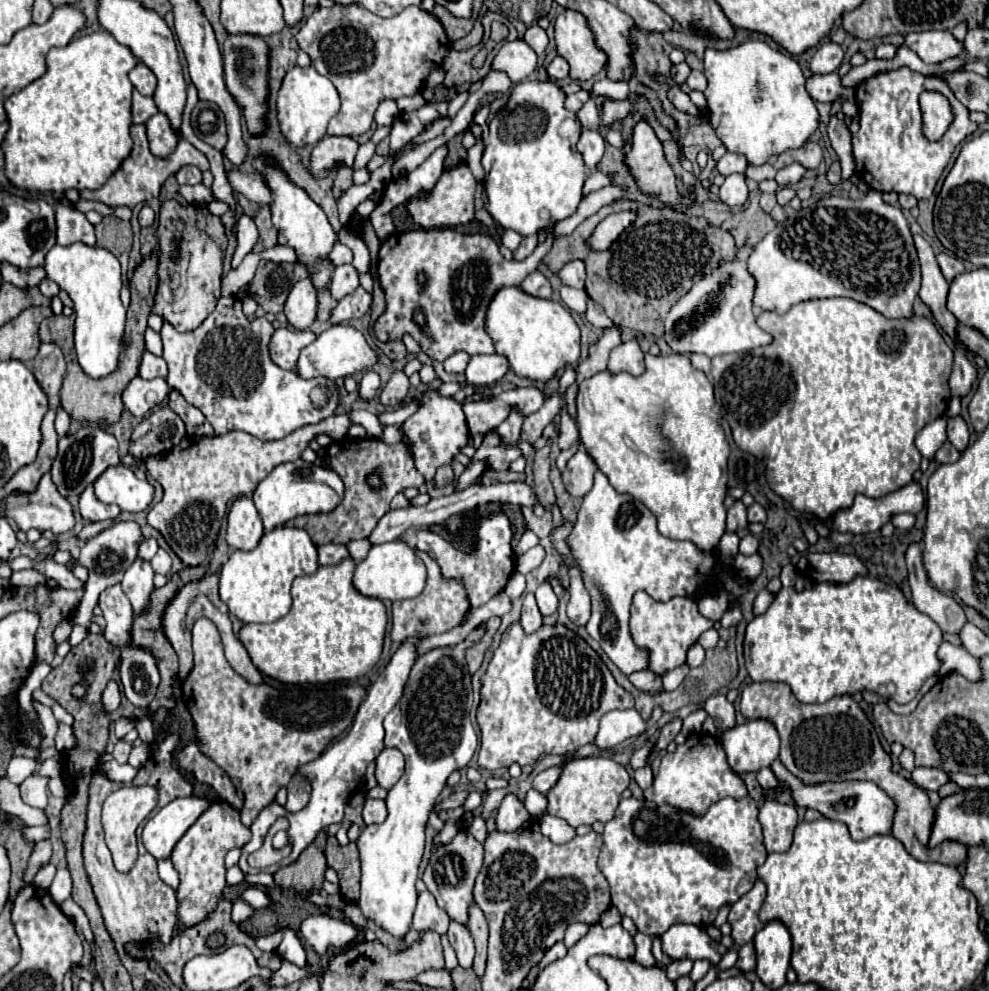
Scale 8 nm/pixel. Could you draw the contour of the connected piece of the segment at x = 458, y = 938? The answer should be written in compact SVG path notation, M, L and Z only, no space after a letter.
M451 922L447 936L449 936L449 942L451 942L457 958L459 958L459 966L461 968L471 968L473 958L475 958L475 946L473 946L473 938L471 938L467 926Z

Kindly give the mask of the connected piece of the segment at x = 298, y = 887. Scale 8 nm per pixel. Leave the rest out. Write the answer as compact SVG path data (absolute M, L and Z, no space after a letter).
M317 834L317 838L301 852L301 856L293 864L283 866L275 872L275 882L283 888L293 888L295 892L319 890L327 870L325 842L327 834Z

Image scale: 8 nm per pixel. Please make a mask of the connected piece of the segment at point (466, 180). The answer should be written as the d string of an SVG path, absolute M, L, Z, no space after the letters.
M461 164L457 168L451 168L447 172L443 172L443 176L439 178L439 182L435 184L435 188L431 190L431 194L423 200L413 198L407 202L407 210L413 216L413 220L417 224L421 224L422 228L441 228L456 227L464 225L465 222L473 220L473 196L475 196L475 186L477 180L471 174L471 170Z

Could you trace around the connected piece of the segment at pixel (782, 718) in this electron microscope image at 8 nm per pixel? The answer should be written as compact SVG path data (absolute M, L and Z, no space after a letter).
M753 682L741 692L741 714L745 718L765 718L775 724L781 736L779 760L803 782L871 780L881 790L885 790L895 802L891 834L901 840L905 850L915 860L941 862L951 866L957 866L957 862L967 862L967 846L957 842L943 842L933 850L925 850L933 824L933 808L929 804L927 792L891 770L891 756L881 748L873 724L851 696L833 696L823 704L803 704L793 696L787 684Z

